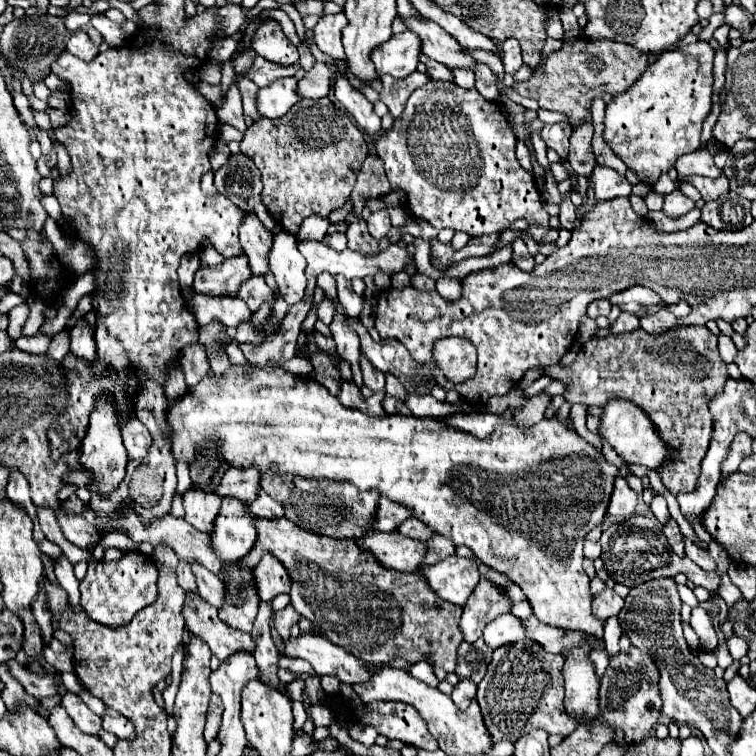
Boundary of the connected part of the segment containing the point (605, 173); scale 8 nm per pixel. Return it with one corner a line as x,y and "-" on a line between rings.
597,165
593,173
589,175
589,181
595,187
595,199
599,201
621,197
621,195
631,195
631,183
611,167

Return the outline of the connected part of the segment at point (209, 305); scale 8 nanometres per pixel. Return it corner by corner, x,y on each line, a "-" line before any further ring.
193,297
191,311
199,325
207,325
213,319
219,319
227,327
237,327
241,321
249,321
251,311
239,297

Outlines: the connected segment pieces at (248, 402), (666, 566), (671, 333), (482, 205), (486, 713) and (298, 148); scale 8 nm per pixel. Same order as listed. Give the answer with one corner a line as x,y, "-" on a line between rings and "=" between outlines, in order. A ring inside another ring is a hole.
231,365
231,369
223,375
215,375
215,373
207,373
197,385
195,389
187,389
181,397
177,397
175,401
169,401
167,411
165,411
165,421
171,429
171,435
167,437
171,441
171,453
173,457
185,463
191,463
195,455
199,455
203,449
209,449
209,445
215,449
215,453
229,465
229,467
237,467
237,469
259,469
259,475
263,477
267,471
275,471
277,475
299,475
305,479
333,479
333,481
349,481
353,485
357,485
361,491
369,491
375,489
381,495
385,495
387,499
407,507
411,511
413,517
417,517
419,521
423,521
425,525
429,525
431,529
435,529
439,535
451,539
455,545
467,545
473,555
485,563
487,567
505,573
513,583
517,583
523,593
527,595
535,617
541,623
553,625
553,627
561,627
561,629
579,629
585,633
591,633
595,637
603,637
603,621
595,619
591,613
591,591
589,591
589,577
585,575
581,563
583,563
583,539
589,531
593,531
597,525
601,525
607,507
609,507
609,499
613,493
613,483
619,475
619,469
609,463
603,457
603,451
597,449
595,445
591,445
589,441
585,441
573,427
571,417
569,419
543,419
539,421
539,425
533,425
531,429
523,429
517,425
503,425
501,429
493,431
491,435
487,435
485,439
477,439
471,433
453,429
451,425
447,425
447,421
443,417
415,417
415,415
381,415
381,417
369,417
367,413
361,413
359,409
353,407
345,407
339,403
337,397
333,397
319,381
313,381
311,377
299,379
297,375
293,375
291,371
285,371
281,367
275,369
261,369
255,365
=
633,515
621,523
611,523
603,535
601,535
601,561
603,569
609,573
609,577
615,583
637,587
649,579
657,577
675,577
677,573
685,573
689,581
693,581
699,587
705,587
707,591
717,591
719,577
715,573
703,571
697,563
693,563
689,557
677,557
669,547
665,547
663,539
659,539
661,523
655,517
643,517
=
679,325
673,329
667,329
665,333
653,335
647,333
645,329
635,329
629,333
619,333
619,335
609,335
605,339
593,337
589,339
581,351
577,353
577,359
571,367
561,367
553,365
547,367
547,375
563,381
567,385
565,389
565,399
569,403
583,403
583,405
605,405
611,399
629,399
641,409
647,409
651,413
655,427
663,431
663,437
673,445
681,449
679,461
665,465
659,469
661,479
665,487
677,495
681,491
693,491
699,479
699,467
701,459
705,457
709,449
709,441
713,435
713,415
709,413
709,401
723,391
725,379
727,379
727,363
721,359
719,349
717,349
717,337
707,329
707,327
687,327
=
431,81
411,93
393,127
377,139
377,155
385,163
391,191
401,189
407,193
407,209
411,215
429,221
435,229
451,227
455,231
465,231
471,237
479,237
487,233
501,233
517,219
549,225
549,213
543,209
535,179
515,157
515,143
517,137
513,127
495,101
483,99
477,89
469,91
455,83
=
531,639
501,645
493,651
493,661
489,663
487,675
477,689
477,703
481,707
485,727
493,741
507,739
515,743
531,729
543,729
561,737
567,737
575,731
579,721
563,707
563,665
563,655
545,653
541,645
=
325,97
319,101
301,99
285,113
285,117
279,119
263,119
263,117
257,119
243,135
241,153
251,157
257,169
261,171
261,181
263,181
261,201
265,203
273,219
287,231
297,233
297,227
305,217
309,215
329,217
333,209
345,205
347,197
353,191
361,163
367,157
367,143
363,139
361,129
353,123
353,119
331,99

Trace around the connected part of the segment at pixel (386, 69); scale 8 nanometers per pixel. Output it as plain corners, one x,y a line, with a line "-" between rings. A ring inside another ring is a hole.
403,31
393,35
383,45
375,47
371,59
377,67
379,75
393,75
393,77
407,77
415,71
421,55
421,39
413,31

